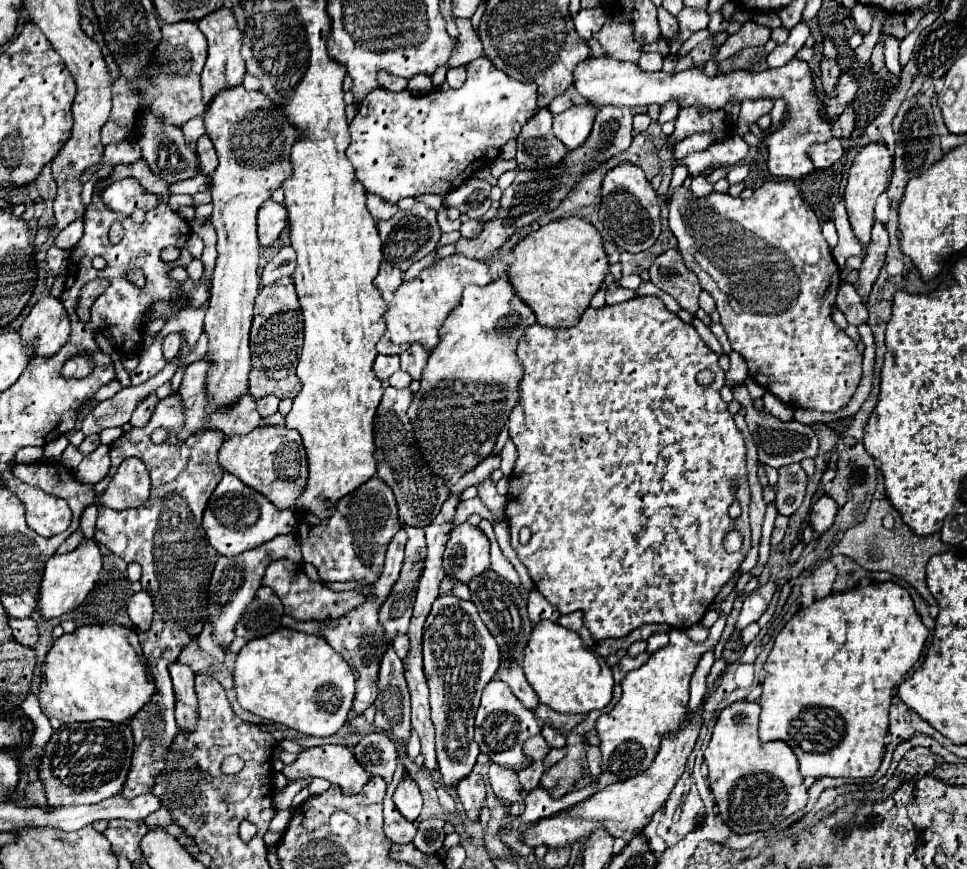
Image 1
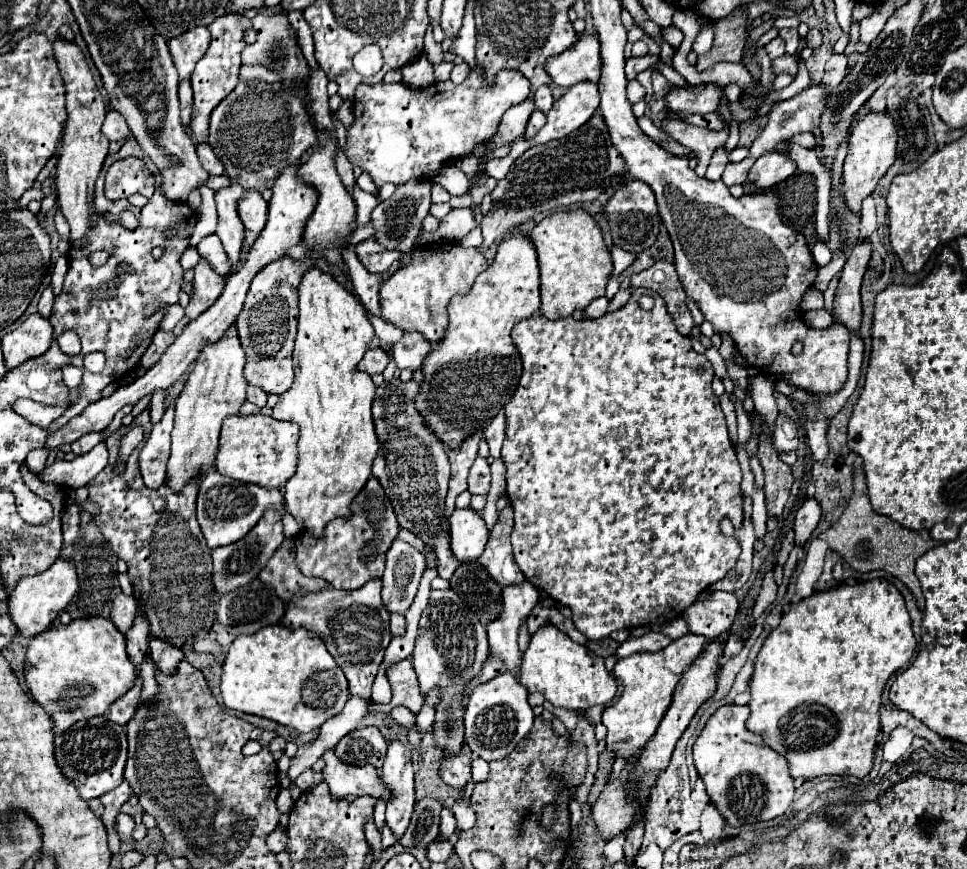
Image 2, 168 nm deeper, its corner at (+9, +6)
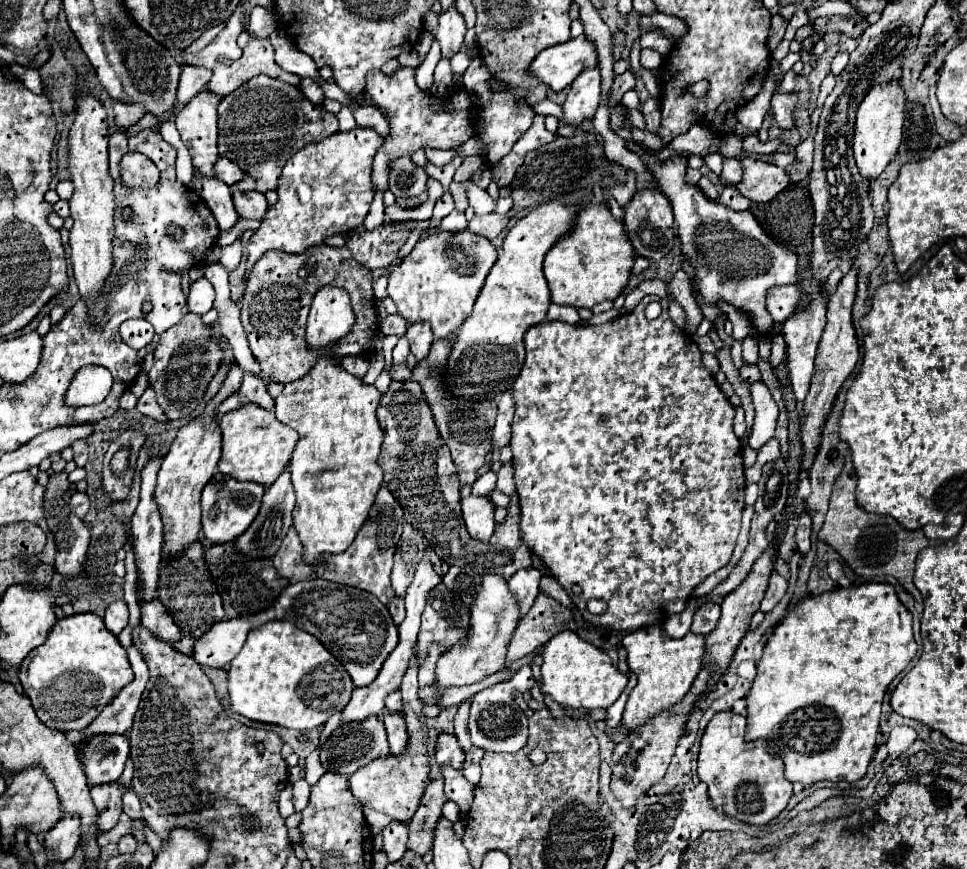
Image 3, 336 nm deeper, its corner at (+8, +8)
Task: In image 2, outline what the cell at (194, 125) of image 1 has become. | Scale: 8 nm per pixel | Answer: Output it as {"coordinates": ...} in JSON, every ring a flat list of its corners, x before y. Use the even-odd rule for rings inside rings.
{"coordinates":[[190,79,182,81,180,87,180,121,186,127,188,135,190,135,190,111,192,111,192,87,190,87]]}

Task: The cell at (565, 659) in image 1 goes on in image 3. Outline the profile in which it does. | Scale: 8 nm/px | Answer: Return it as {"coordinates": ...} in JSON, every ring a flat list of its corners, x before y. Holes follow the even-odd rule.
{"coordinates":[[563,631,555,637,551,637,543,645,543,683,541,691,545,695,551,695,561,707,571,707,571,709,597,709,597,707,611,707,621,691,625,689,629,675,621,673,609,659,609,655,595,645,583,641,577,633,573,631]]}

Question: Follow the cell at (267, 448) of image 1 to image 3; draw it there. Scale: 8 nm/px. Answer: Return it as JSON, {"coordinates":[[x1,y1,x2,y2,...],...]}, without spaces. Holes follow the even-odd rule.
{"coordinates":[[241,403,239,409,225,413,219,427,223,439,219,471,235,477,237,481,255,481,263,487,269,487,281,475,299,441,299,435,289,425,283,425,273,411,255,403]]}

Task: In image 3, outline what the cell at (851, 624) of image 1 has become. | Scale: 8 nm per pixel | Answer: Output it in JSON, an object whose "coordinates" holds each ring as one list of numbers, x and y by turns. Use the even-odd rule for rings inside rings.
{"coordinates":[[865,583,865,585,859,585,859,587,853,587,853,585,851,587,837,587,835,591,815,595,815,597,809,597,809,599,797,603,795,607,791,607,791,611,787,611,785,619,771,633,771,637,769,637,765,649,763,649,763,657,757,663,757,677,755,677,753,687,747,695,745,741,757,741,757,739,767,741,769,749,783,759,785,777,791,783,813,785,817,781,833,781,833,783,837,783,837,781,849,781,849,783,859,781,865,775,867,765,873,759,873,753,875,753,875,747,877,747,879,717,881,717,881,703,883,703,885,691,891,685,891,681,911,663,915,653,917,653,917,643,915,643,913,631,911,631,911,613,901,605,893,585,889,585,889,583]]}

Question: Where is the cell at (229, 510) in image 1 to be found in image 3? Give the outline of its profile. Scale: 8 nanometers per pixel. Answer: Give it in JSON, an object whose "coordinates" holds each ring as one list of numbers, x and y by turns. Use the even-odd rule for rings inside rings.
{"coordinates":[[217,473,203,489,203,535,211,543,227,543,237,539,247,531,247,527,253,523,255,515,259,513,261,497,263,497,263,485,259,483,243,483,229,475]]}

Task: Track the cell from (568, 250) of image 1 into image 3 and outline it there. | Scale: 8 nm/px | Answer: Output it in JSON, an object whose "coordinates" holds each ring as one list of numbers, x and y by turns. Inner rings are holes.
{"coordinates":[[593,203,579,211,575,229,561,239,545,257,545,277,551,289,551,301,557,305,587,307,601,301,613,301,627,287,635,261,633,245,625,233,623,219,615,219,605,203]]}

